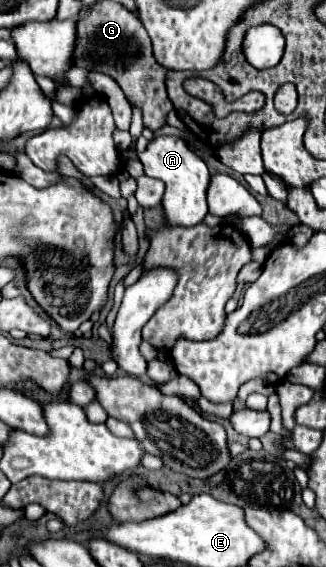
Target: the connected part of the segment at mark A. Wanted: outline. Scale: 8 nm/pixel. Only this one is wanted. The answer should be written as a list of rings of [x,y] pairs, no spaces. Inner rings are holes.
[[[155,137],[143,153],[139,153],[139,161],[143,159],[143,169],[147,177],[159,179],[165,183],[165,195],[161,201],[163,219],[167,229],[175,227],[195,227],[207,215],[207,185],[209,171],[207,165],[181,137]]]

